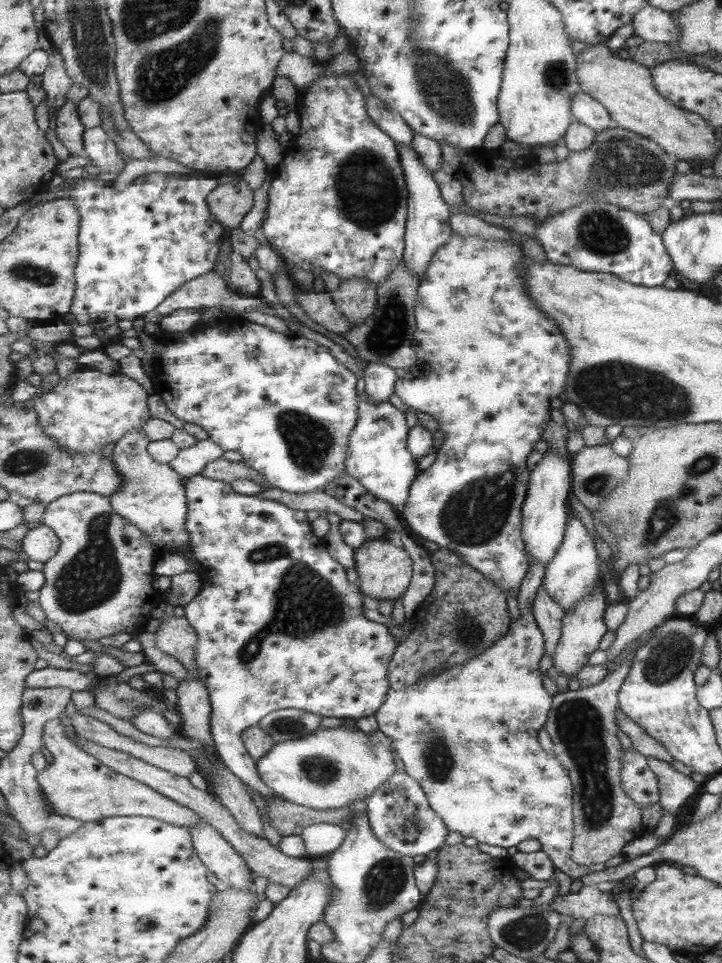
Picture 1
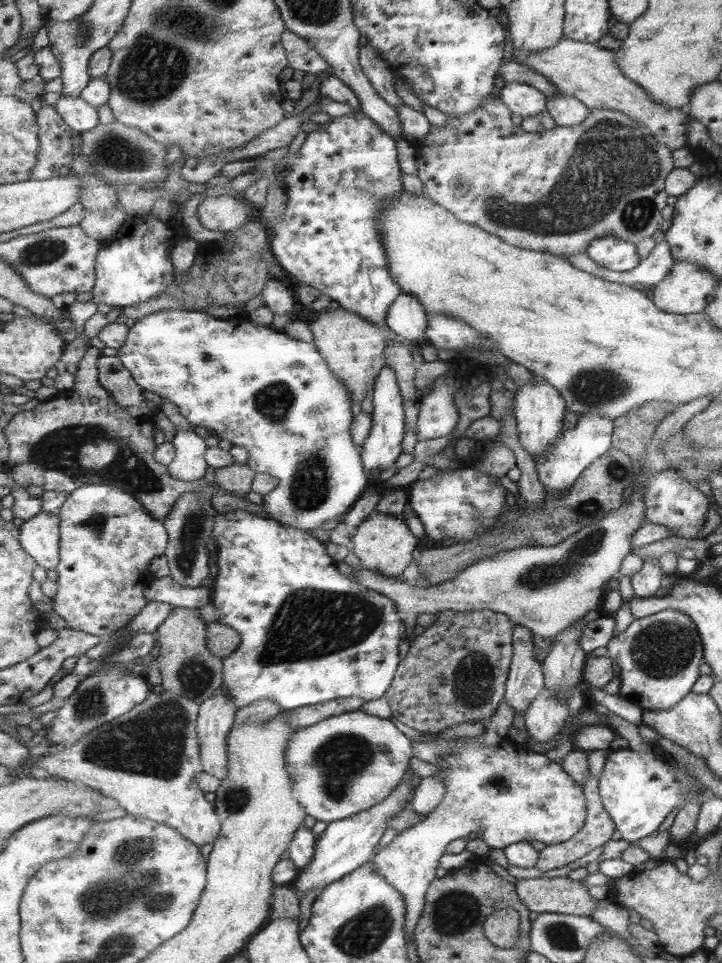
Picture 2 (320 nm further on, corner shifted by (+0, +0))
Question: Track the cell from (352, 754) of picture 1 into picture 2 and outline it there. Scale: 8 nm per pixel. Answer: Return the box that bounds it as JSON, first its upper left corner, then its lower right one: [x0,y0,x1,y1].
[287,709,415,823]

